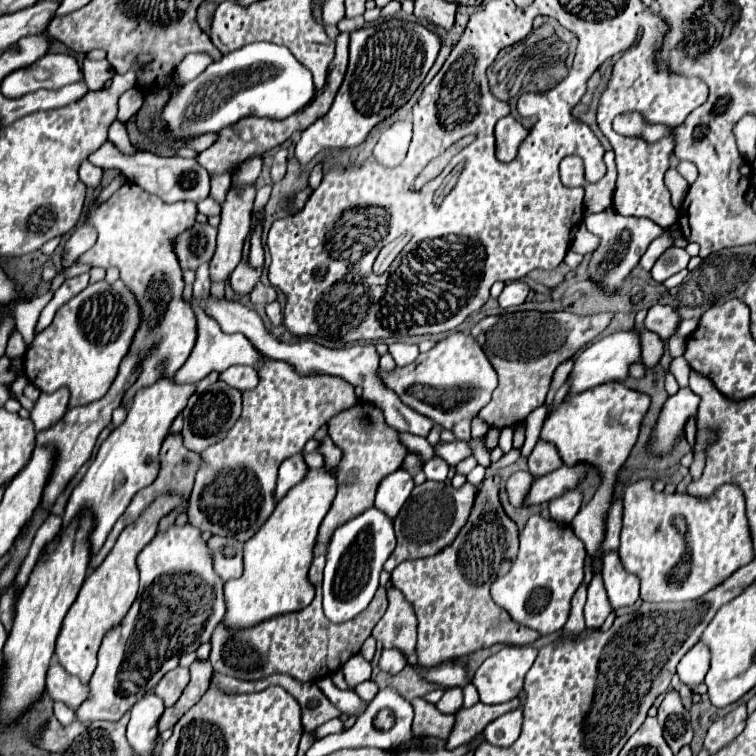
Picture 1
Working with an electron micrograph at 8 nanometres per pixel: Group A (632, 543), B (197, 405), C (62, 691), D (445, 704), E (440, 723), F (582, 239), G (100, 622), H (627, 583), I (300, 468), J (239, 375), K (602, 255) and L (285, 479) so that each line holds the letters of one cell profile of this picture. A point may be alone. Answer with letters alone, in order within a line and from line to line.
A
B
C
D
E
F
G
H
I L
J
K

